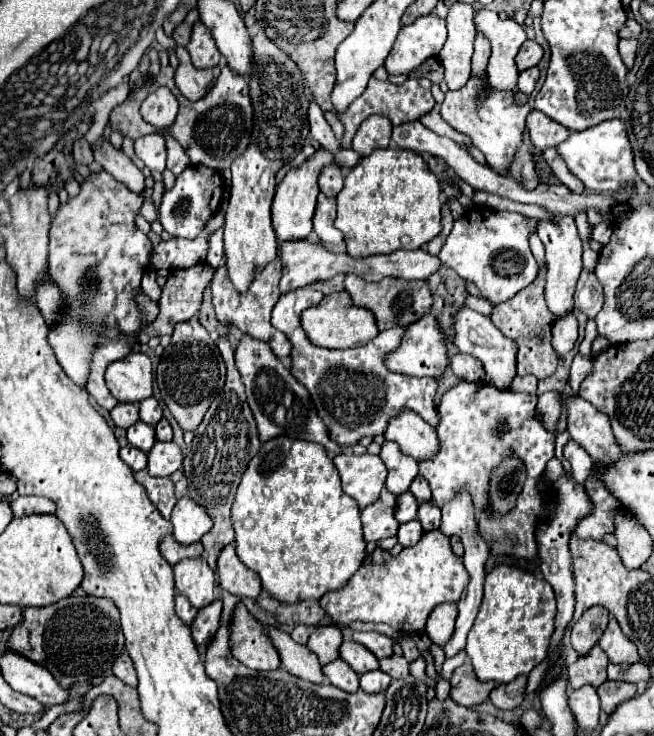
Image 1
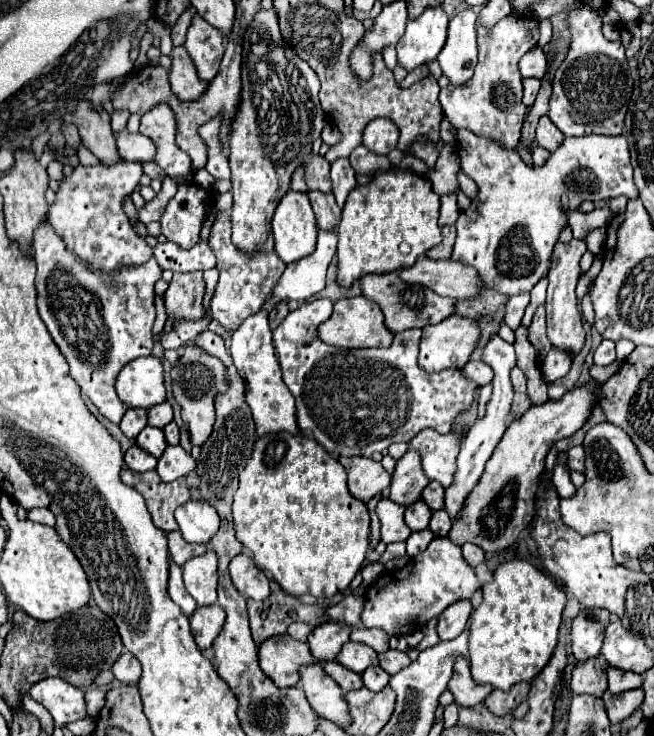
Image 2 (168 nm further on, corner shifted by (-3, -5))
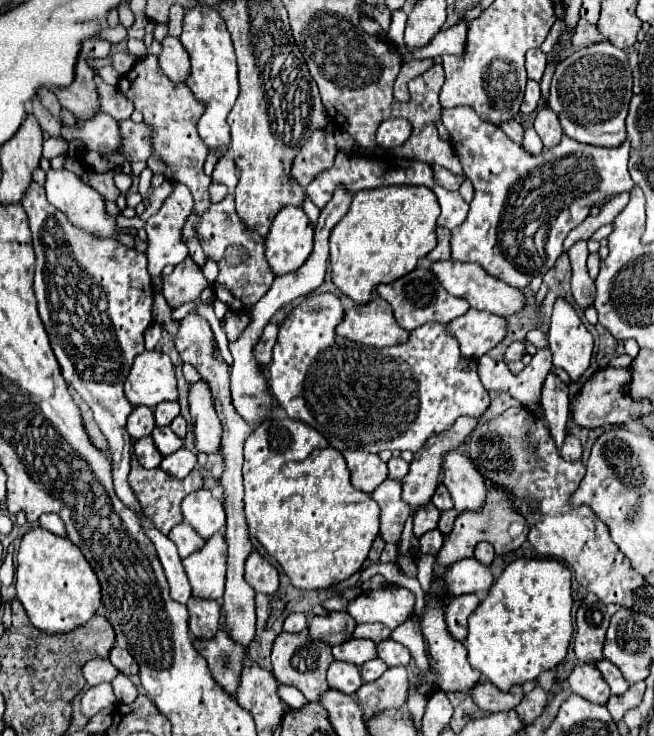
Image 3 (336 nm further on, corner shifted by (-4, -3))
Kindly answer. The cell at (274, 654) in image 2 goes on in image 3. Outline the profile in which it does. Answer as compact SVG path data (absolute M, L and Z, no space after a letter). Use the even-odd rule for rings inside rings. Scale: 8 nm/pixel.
M302 630L298 634L290 634L290 632L282 632L276 640L274 640L274 648L272 648L272 672L276 676L276 680L280 684L290 684L296 686L310 702L318 700L318 696L328 690L326 684L326 670L332 662L332 650L330 646L326 646L324 642L314 640L314 646L310 642L308 630ZM294 656L296 656L296 668L294 668Z

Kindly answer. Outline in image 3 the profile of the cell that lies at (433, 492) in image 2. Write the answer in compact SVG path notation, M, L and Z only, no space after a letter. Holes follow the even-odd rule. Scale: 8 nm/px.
M440 484L438 488L436 488L436 494L432 496L432 504L438 508L438 510L450 510L454 504L452 504L452 498L450 498L450 494L448 494L448 490L446 490L446 486L444 484Z

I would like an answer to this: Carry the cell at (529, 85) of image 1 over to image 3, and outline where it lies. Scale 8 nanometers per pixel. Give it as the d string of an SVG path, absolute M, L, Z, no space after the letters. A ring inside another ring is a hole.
M528 80L528 84L526 84L526 94L524 94L520 112L522 112L522 114L534 112L534 110L538 108L538 102L540 102L540 86L538 86L538 82Z

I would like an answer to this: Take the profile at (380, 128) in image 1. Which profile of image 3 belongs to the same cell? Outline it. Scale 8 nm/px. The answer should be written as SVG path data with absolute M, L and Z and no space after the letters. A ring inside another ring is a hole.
M392 118L384 120L376 132L376 144L384 150L392 150L402 146L408 140L408 134L412 132L412 126L404 118Z

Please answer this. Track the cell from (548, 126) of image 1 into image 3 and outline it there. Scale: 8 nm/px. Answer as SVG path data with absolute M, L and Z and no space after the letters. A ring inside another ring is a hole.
M540 108L534 120L534 130L542 138L542 144L546 148L552 148L562 138L562 126L558 122L558 116L550 108Z

